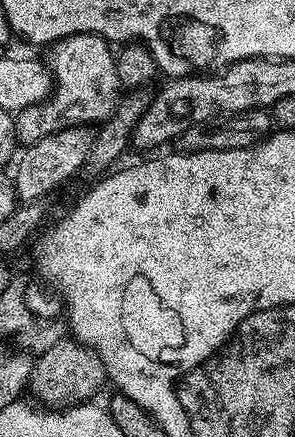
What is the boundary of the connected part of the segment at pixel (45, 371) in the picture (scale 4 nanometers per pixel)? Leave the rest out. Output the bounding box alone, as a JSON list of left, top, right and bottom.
[29,339,107,407]

